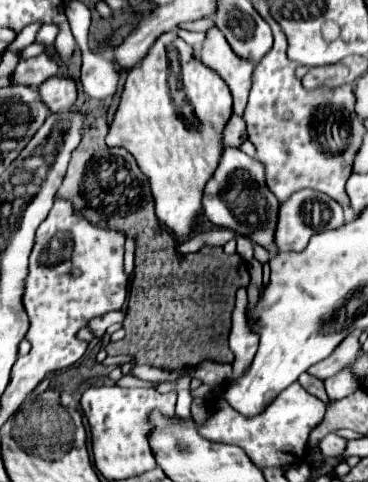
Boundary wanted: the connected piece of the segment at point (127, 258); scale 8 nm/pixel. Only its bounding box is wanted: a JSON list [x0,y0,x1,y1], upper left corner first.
[124,238,135,279]

